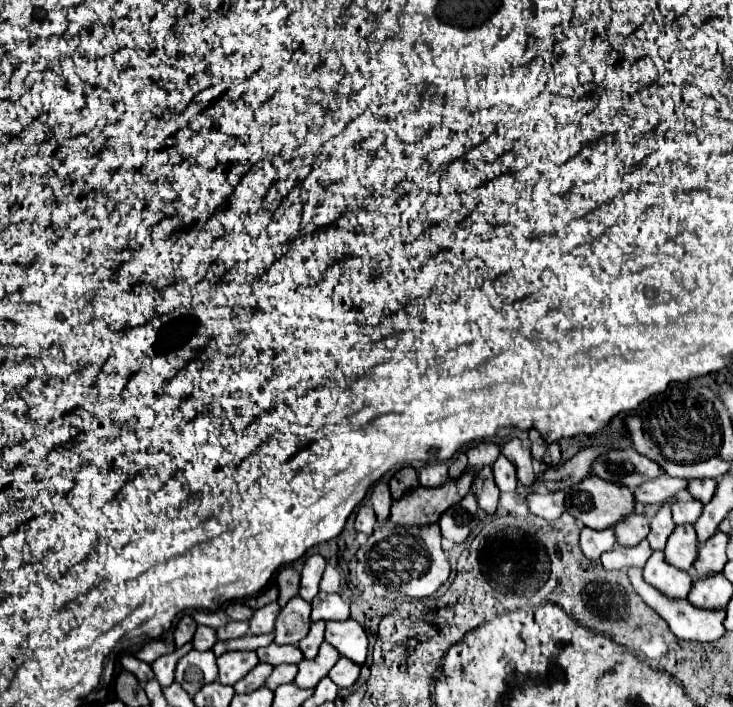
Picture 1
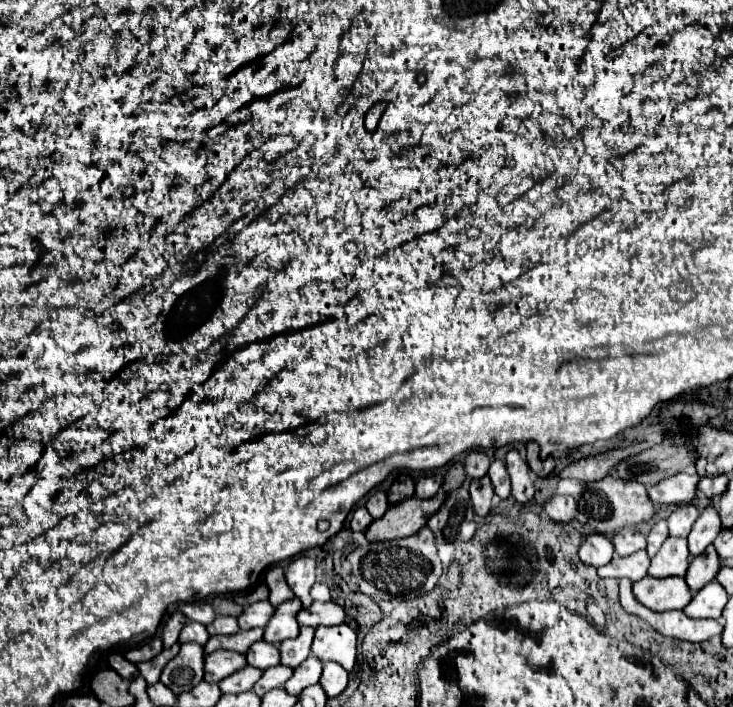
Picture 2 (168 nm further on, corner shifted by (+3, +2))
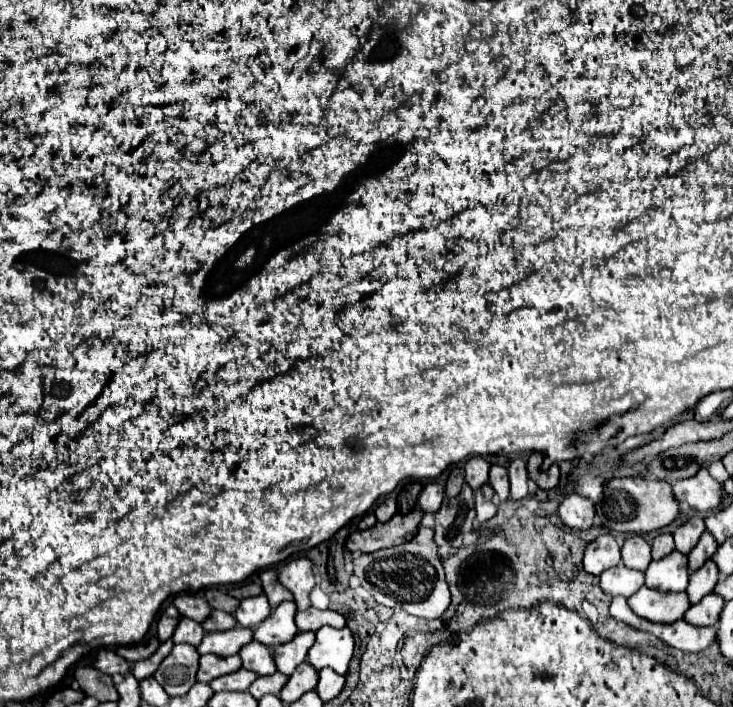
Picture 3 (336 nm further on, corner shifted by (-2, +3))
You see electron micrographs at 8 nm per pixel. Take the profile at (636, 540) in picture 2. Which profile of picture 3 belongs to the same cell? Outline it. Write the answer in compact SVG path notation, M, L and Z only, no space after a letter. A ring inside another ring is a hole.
M640 534L628 536L624 546L622 546L622 560L628 568L646 570L650 560L652 560L650 558L650 544Z

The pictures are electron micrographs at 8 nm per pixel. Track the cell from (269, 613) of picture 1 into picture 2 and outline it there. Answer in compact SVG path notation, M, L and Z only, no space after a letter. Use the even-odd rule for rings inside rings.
M257 601L243 609L243 613L237 617L239 629L253 629L253 627L265 627L273 615L273 607L269 601Z

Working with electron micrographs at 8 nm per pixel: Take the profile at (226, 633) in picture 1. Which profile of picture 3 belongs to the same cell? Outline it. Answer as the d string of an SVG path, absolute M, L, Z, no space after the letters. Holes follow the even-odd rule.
M212 610L212 614L206 618L202 628L206 632L216 632L216 630L230 630L236 626L236 620L232 614L222 612L222 610Z

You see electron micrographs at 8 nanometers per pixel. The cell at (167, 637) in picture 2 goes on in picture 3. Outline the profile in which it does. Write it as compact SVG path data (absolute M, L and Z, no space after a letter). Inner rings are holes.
M168 606L168 608L162 612L162 616L160 616L160 620L158 620L158 638L160 638L160 642L172 638L174 628L178 626L178 620L180 620L180 618L182 618L182 614L180 614L178 608L174 608L174 606Z

